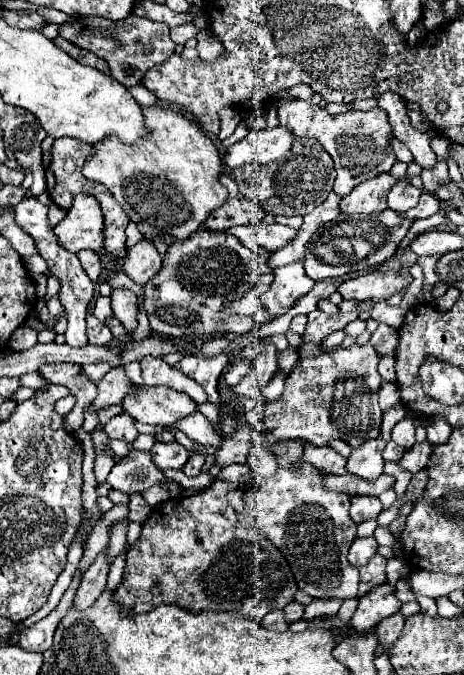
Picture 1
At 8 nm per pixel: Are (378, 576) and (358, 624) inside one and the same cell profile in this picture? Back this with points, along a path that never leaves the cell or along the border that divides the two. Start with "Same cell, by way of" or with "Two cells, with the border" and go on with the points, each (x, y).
Two cells, with the border (358, 597), (365, 595), (366, 593), (368, 593), (368, 591), (370, 591), (370, 589), (376, 588), (378, 585), (383, 585), (386, 582)

